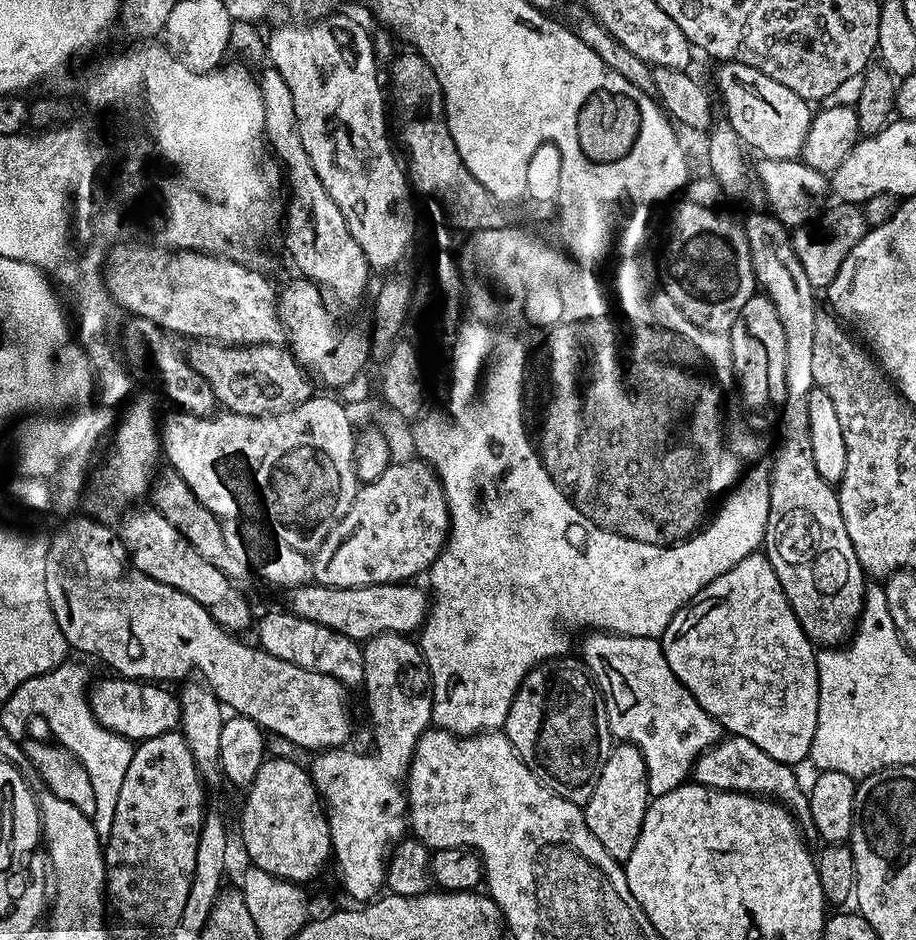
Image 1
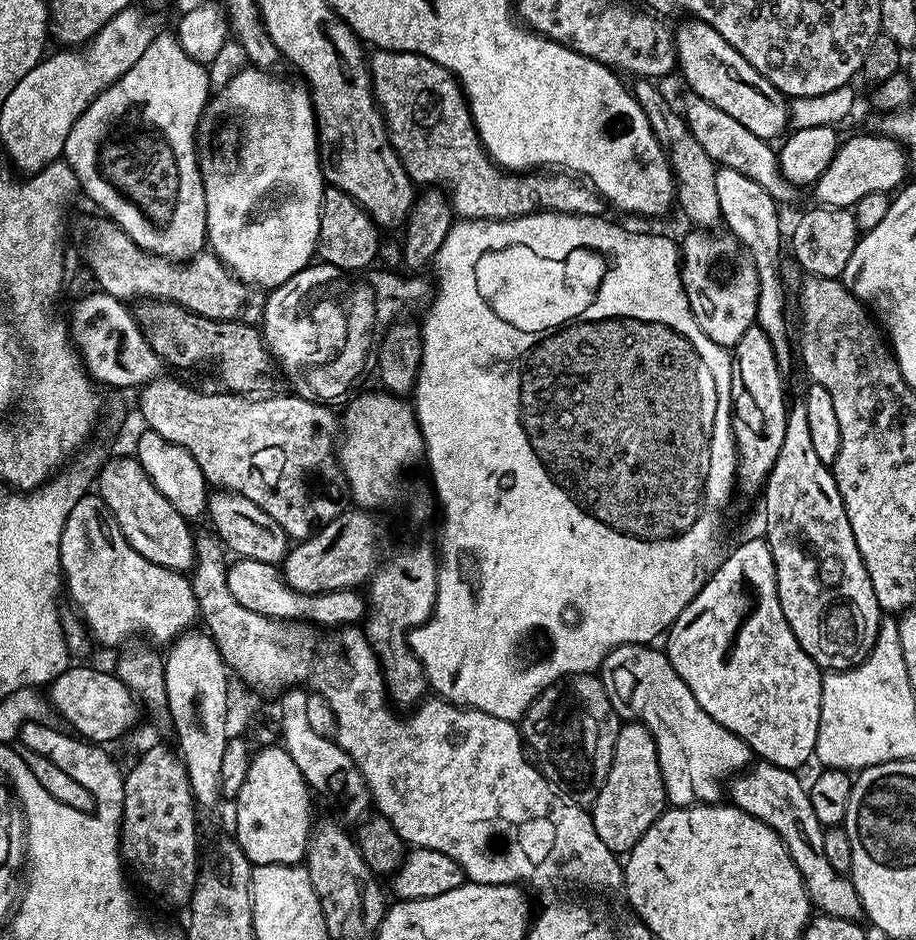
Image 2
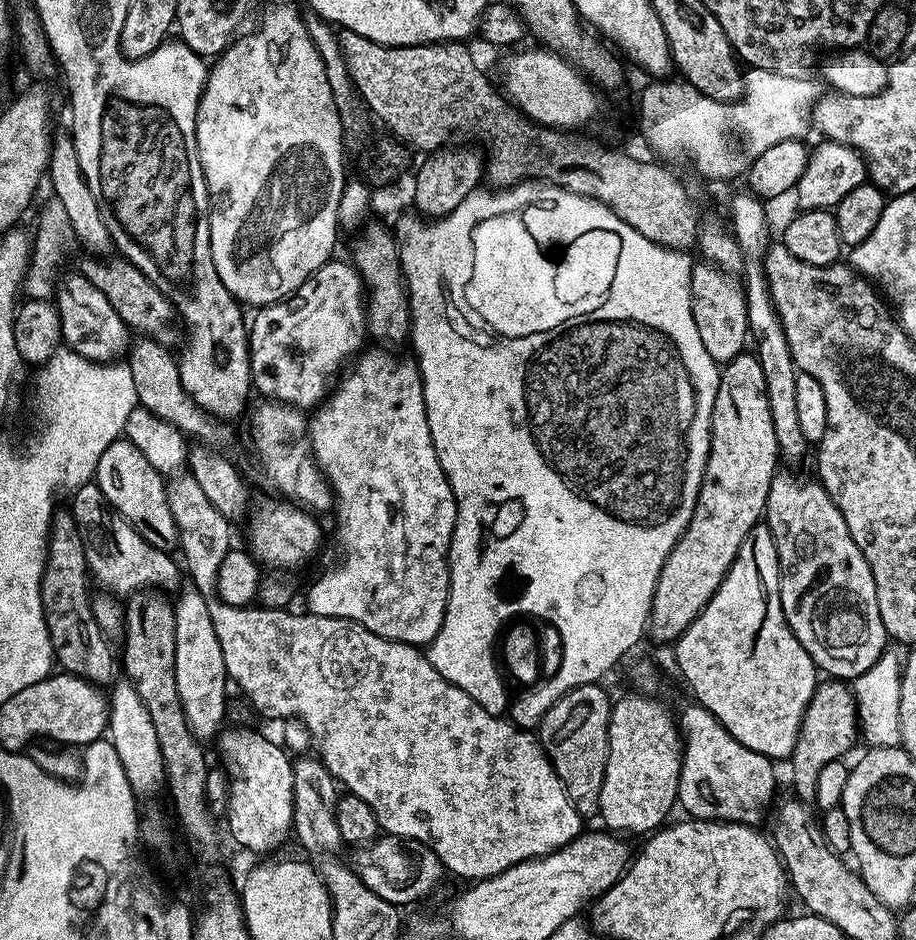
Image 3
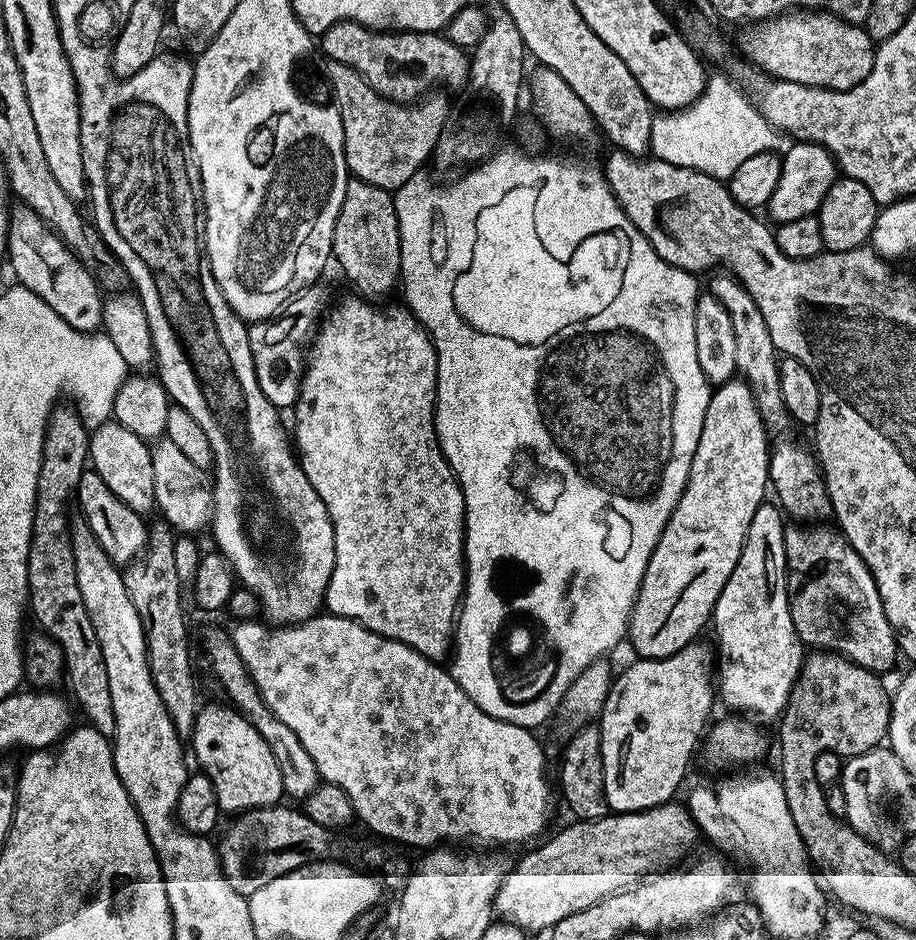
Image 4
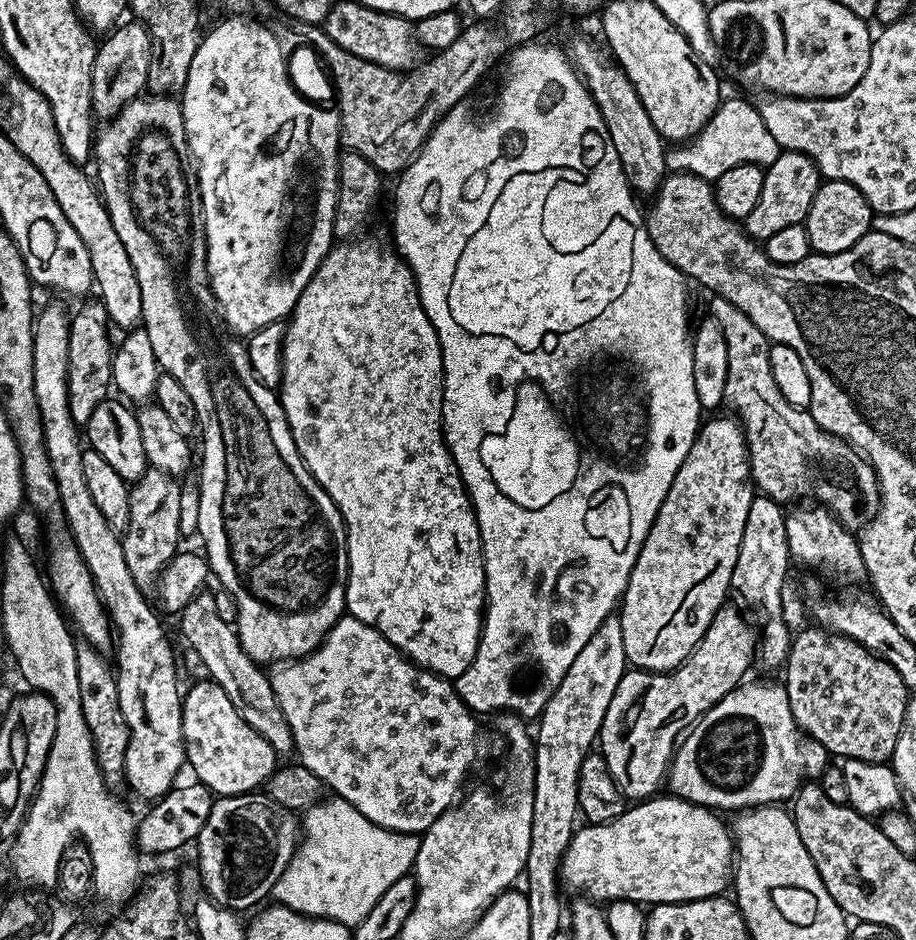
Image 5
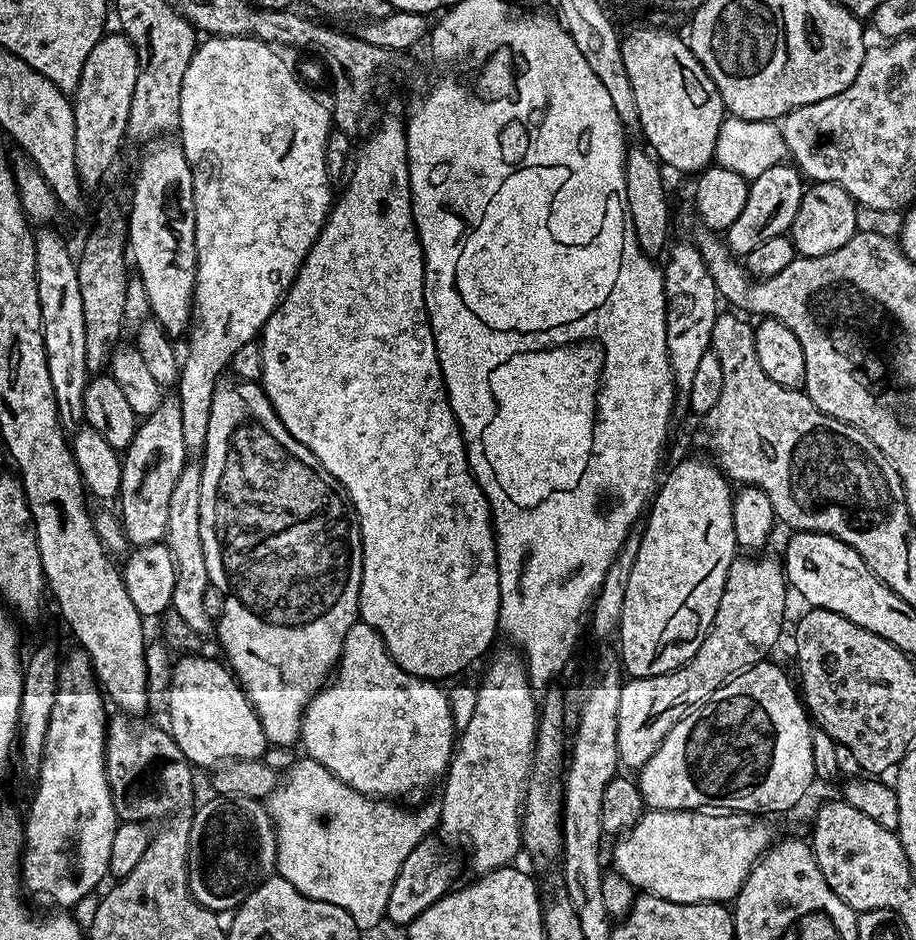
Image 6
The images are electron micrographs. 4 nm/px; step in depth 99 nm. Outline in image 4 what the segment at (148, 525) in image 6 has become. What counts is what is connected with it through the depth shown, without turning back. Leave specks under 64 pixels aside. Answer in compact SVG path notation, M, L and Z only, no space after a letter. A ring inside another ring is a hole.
M167 523L152 524L148 534L148 546L123 569L126 594L142 618L142 630L148 647L148 665L166 706L166 714L174 722L174 730L182 738L191 737L196 725L196 682L192 678L192 658L188 654L188 620L184 617L184 600L180 597L182 585L177 567L174 566L176 536Z

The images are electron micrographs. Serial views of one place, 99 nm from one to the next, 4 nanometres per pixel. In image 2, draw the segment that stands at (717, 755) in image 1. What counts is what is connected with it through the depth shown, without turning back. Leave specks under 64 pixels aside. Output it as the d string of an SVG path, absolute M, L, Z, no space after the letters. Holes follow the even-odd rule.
M756 762L731 777L726 796L737 808L746 810L746 814L769 824L778 838L782 838L790 858L794 858L794 866L798 866L798 872L802 874L813 909L825 916L859 921L864 916L864 907L858 898L858 890L845 873L834 870L834 866L826 862L822 847L825 825L820 824L820 816L803 782L796 776L799 775L791 768Z

